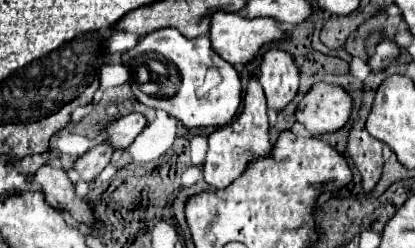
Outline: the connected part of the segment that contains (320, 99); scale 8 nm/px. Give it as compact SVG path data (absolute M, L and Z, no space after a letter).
M316 83L302 99L296 111L296 121L312 135L334 133L342 129L352 113L352 97L336 85Z

